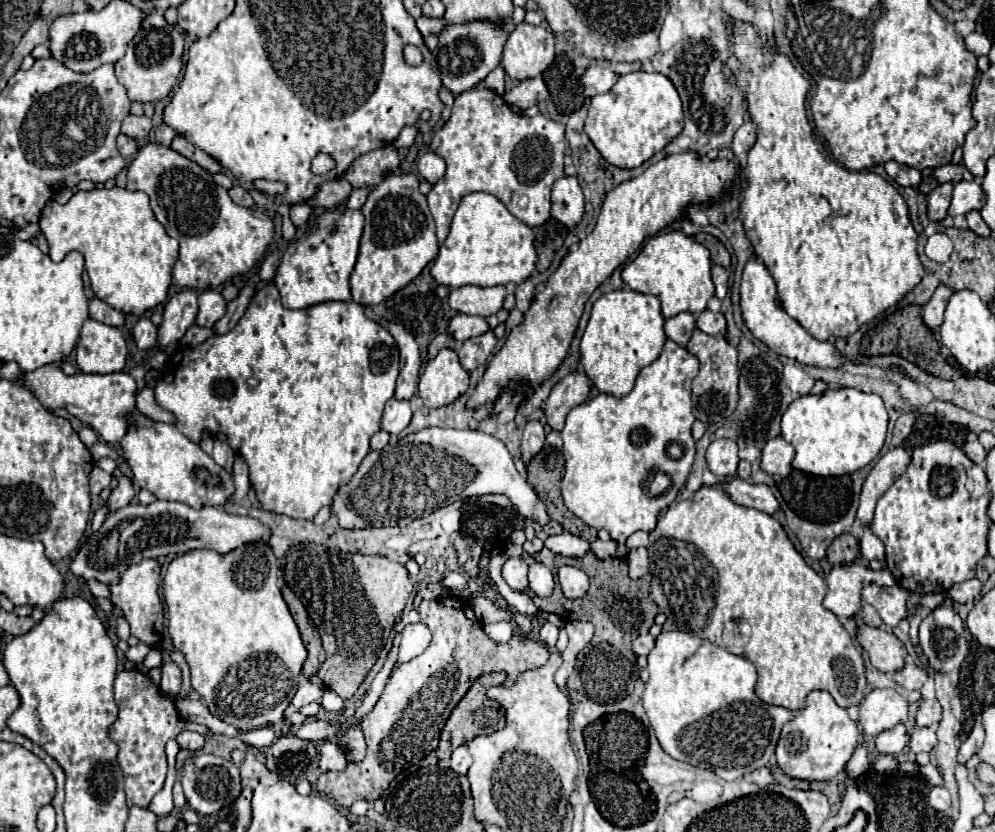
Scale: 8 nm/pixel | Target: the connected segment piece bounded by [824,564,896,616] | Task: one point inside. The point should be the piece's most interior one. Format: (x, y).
(845, 582)

